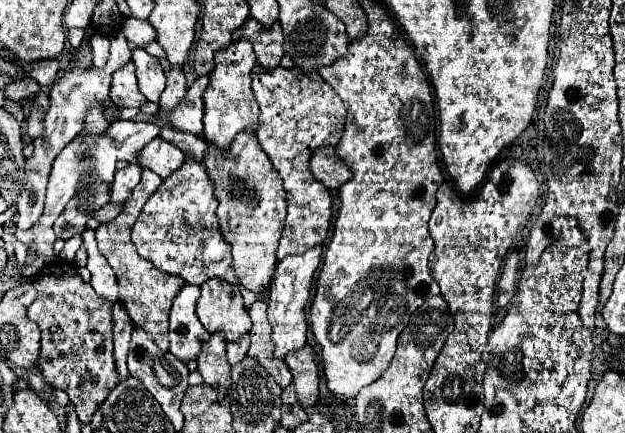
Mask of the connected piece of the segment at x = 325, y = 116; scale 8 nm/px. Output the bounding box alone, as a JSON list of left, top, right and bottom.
[253,57,345,261]

